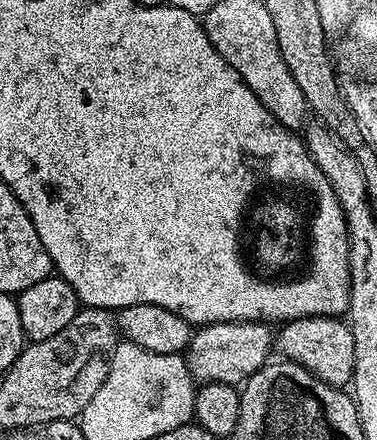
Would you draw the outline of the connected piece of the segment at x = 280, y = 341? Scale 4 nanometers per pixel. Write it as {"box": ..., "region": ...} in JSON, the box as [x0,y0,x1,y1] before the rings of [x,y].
{"box":[274,315,354,388],"region":[[[315,315],[290,319],[275,332],[274,347],[281,351],[283,358],[289,363],[302,365],[318,381],[326,381],[326,385],[347,388],[352,382],[354,373],[354,333],[350,333],[347,322],[334,315]]]}

